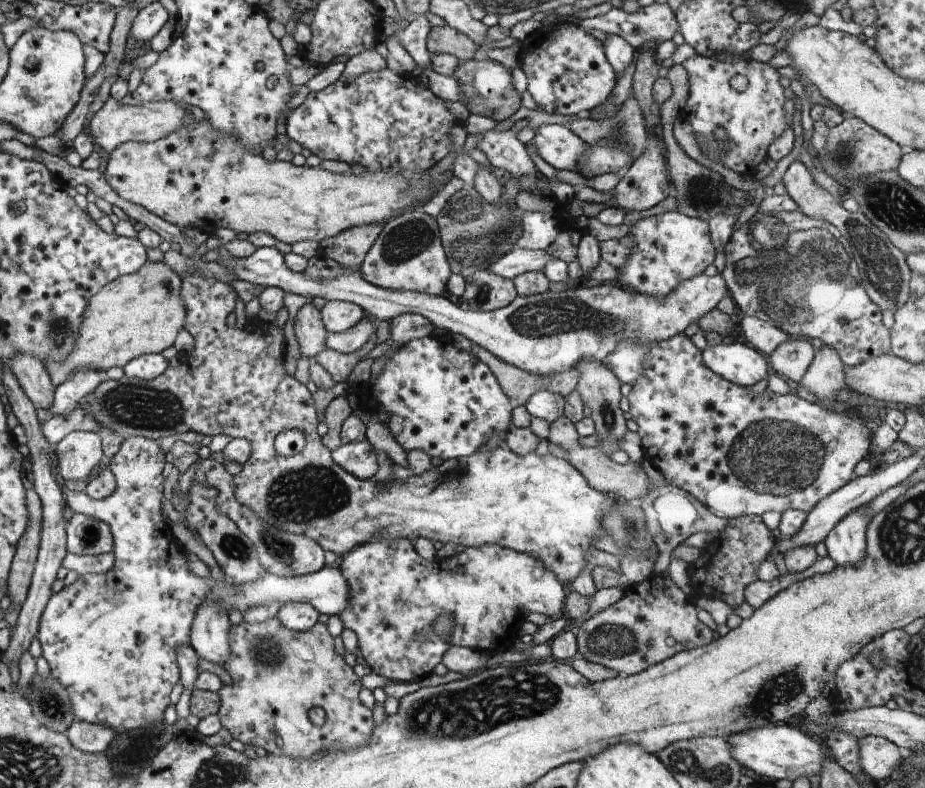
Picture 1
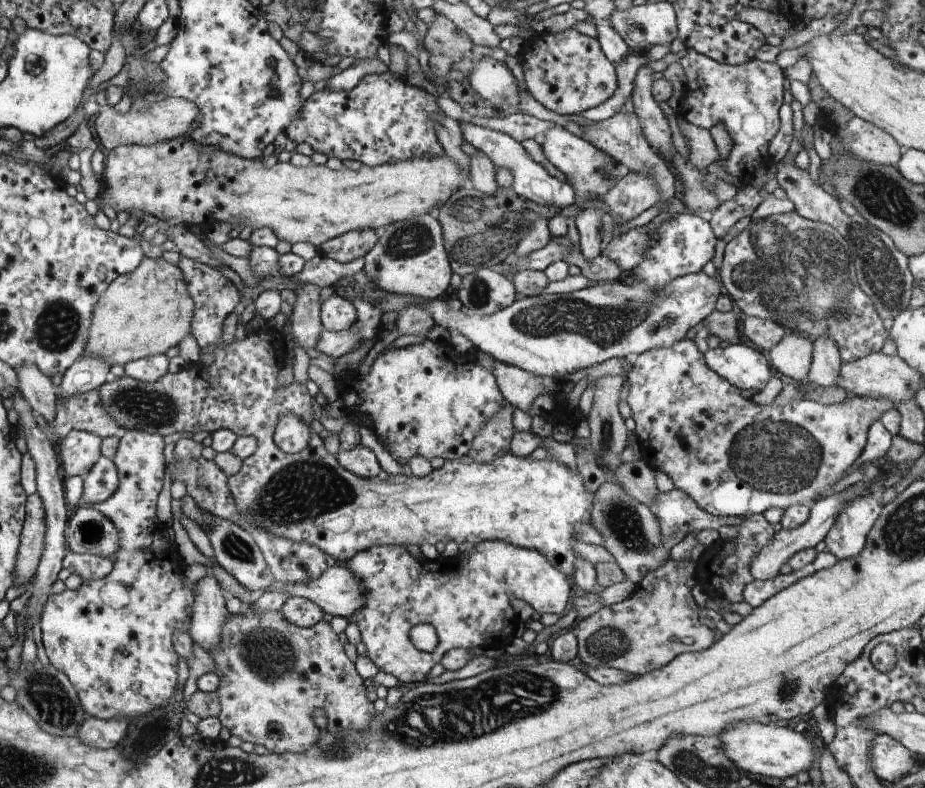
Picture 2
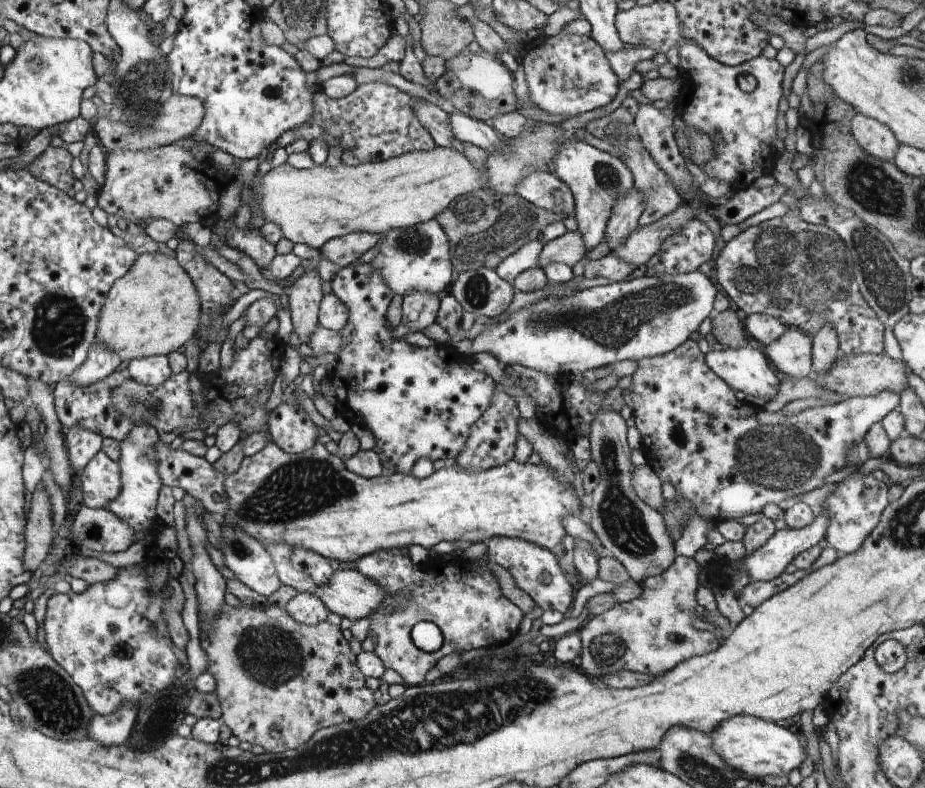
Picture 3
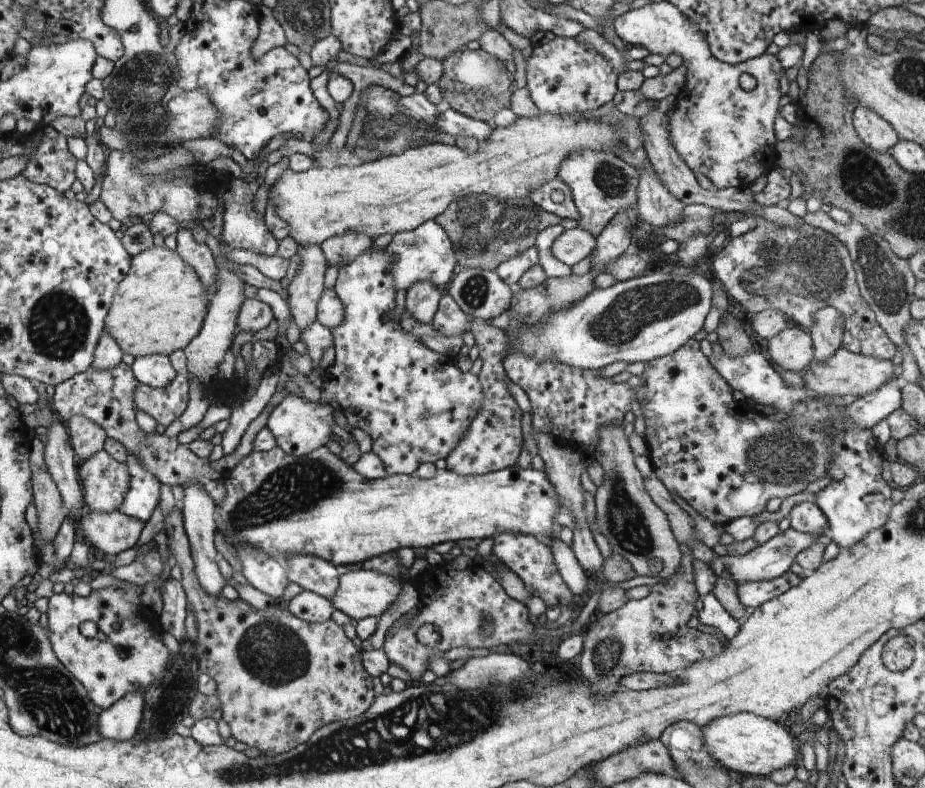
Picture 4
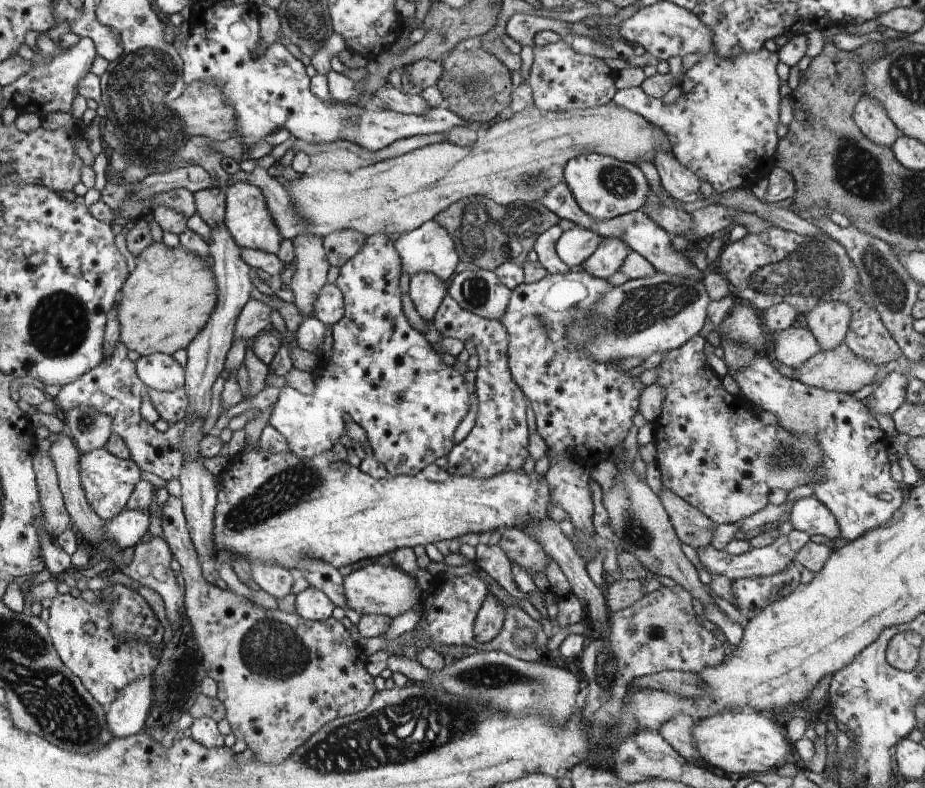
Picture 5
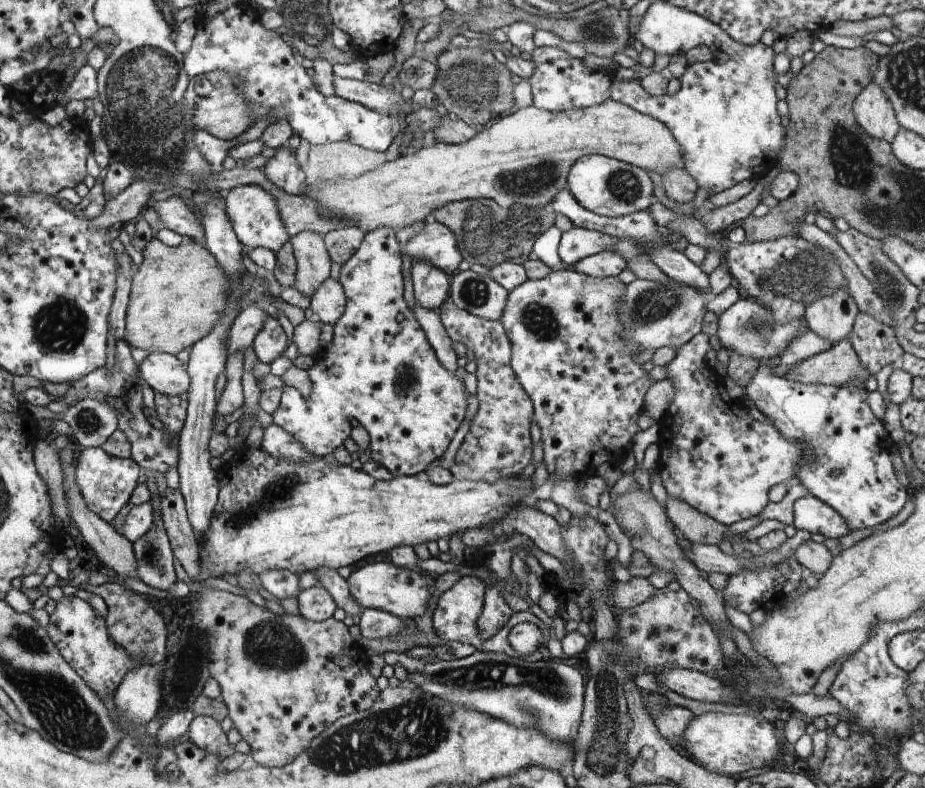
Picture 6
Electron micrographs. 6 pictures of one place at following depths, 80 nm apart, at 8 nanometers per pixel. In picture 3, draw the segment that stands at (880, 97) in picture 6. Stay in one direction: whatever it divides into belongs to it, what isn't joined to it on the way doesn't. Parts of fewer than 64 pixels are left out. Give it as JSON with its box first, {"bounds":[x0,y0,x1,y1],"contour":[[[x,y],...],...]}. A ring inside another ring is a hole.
{"bounds":[851,112,900,162],"contour":[[[856,112],[852,116],[851,131],[866,153],[894,162],[895,152],[900,142],[883,122]]]}

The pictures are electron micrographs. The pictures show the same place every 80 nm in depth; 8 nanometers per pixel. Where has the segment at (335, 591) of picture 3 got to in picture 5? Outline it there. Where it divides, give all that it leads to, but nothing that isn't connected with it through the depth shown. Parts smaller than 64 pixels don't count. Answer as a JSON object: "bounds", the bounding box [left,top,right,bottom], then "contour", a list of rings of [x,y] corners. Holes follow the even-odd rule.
{"bounds":[344,563,426,618],"contour":[[[380,563],[353,570],[345,576],[344,585],[347,598],[346,608],[355,610],[360,615],[388,615],[391,618],[400,616],[400,614],[414,608],[422,609],[423,598],[421,594],[426,587],[418,585],[417,579],[410,577],[406,571],[401,571],[394,565]]]}

